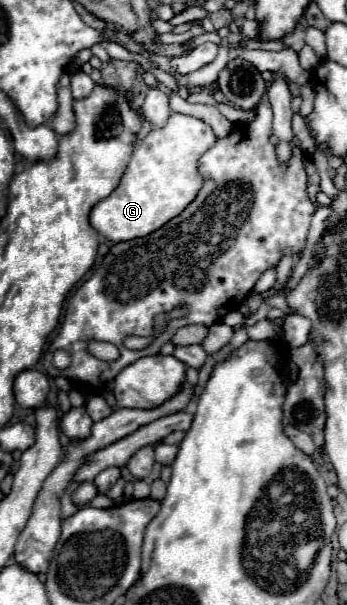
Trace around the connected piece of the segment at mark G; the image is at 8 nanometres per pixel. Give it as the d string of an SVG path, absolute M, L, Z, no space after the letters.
M174 113L164 127L150 131L146 139L134 147L132 161L128 163L120 185L112 195L94 205L90 213L92 227L112 243L144 237L160 229L194 201L204 183L202 173L198 171L198 159L214 143L216 135L210 125L202 119Z

